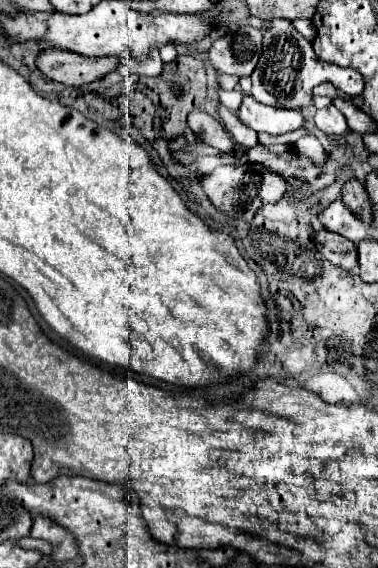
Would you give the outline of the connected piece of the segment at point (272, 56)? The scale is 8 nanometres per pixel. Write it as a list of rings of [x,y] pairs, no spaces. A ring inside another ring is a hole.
[[[285,19],[273,21],[271,29],[263,35],[263,53],[259,63],[251,75],[251,97],[263,105],[285,107],[285,109],[301,109],[311,103],[311,91],[315,85],[331,81],[339,91],[347,95],[361,93],[361,75],[353,69],[341,69],[337,65],[329,65],[313,53],[311,43],[293,29],[293,25]]]

